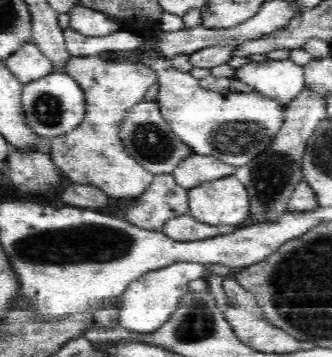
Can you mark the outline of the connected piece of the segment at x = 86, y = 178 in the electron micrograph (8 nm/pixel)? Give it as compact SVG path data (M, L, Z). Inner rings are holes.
M72 55L64 72L83 87L87 109L83 121L74 130L52 139L52 162L73 183L96 185L113 199L140 198L151 185L155 174L126 153L120 128L130 108L144 101L148 88L157 82L157 72L141 62L106 61L97 55Z

